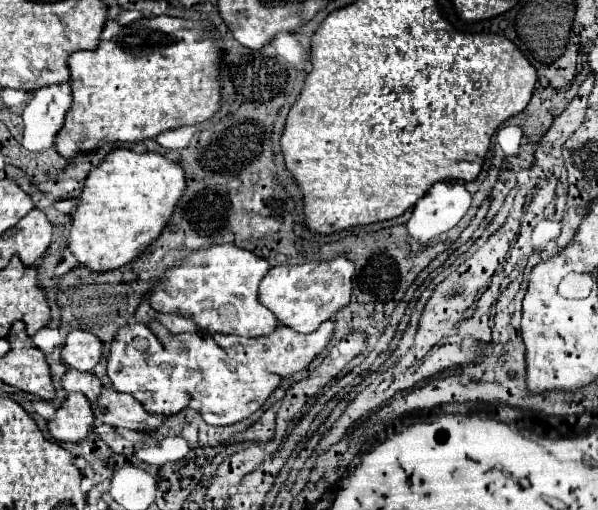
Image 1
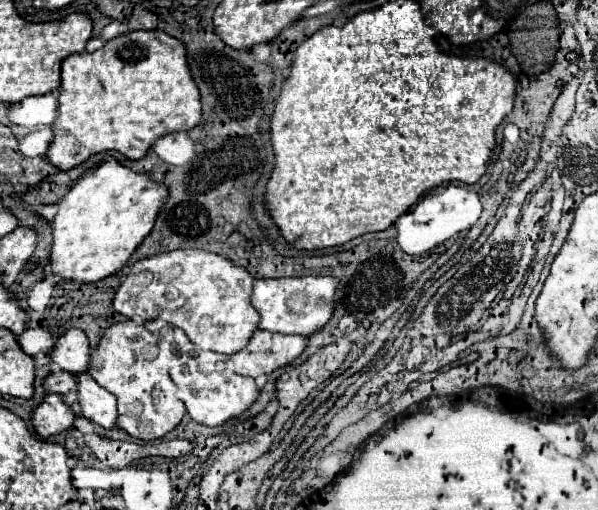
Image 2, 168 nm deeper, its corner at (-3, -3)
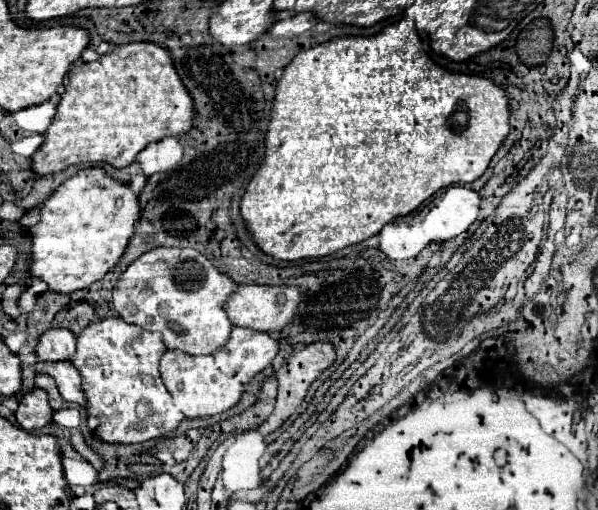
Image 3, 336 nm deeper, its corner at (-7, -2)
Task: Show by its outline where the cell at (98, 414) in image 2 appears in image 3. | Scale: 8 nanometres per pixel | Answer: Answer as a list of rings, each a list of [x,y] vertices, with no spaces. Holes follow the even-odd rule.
[[[47,361],[43,365],[41,373],[55,379],[57,389],[59,389],[59,393],[65,401],[79,403],[79,405],[85,407],[85,393],[81,389],[81,375],[77,375],[73,365],[69,365],[67,361],[55,361],[55,363]]]

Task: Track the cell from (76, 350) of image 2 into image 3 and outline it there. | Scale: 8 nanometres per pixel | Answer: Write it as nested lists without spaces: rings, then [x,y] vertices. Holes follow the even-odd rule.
[[[49,329],[39,337],[35,353],[41,361],[65,361],[73,355],[75,335],[67,329]]]

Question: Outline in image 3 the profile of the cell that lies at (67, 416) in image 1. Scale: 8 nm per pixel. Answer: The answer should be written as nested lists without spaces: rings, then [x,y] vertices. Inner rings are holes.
[[[37,387],[19,401],[19,407],[15,411],[17,423],[27,431],[41,429],[51,421],[51,415],[53,415],[53,409],[49,409],[47,393]]]

